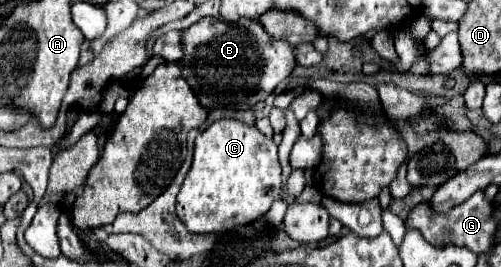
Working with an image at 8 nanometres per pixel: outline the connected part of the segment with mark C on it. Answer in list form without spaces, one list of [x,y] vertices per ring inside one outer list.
[[[218,119],[194,141],[194,161],[182,183],[176,213],[194,233],[220,233],[260,219],[278,199],[282,187],[278,147],[254,125]]]

